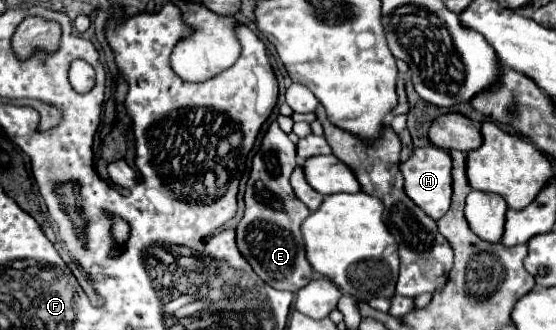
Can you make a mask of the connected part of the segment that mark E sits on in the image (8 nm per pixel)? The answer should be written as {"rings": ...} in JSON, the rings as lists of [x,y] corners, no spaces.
{"rings":[[[274,121],[264,139],[260,151],[254,155],[252,173],[246,185],[246,213],[236,227],[236,243],[244,259],[252,265],[256,275],[274,289],[296,293],[308,281],[312,281],[312,267],[306,259],[300,225],[310,215],[310,209],[296,199],[290,173],[296,167],[296,145]]]}

